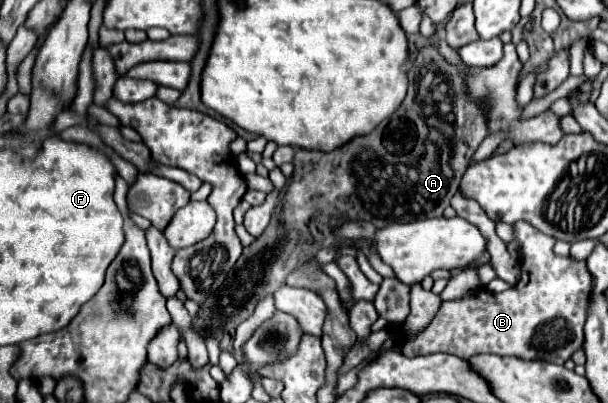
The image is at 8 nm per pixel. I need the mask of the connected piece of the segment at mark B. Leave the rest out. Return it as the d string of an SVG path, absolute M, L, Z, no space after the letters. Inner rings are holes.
M518 221L512 227L514 241L522 245L522 279L518 285L504 293L480 291L474 297L442 303L428 329L402 345L402 353L406 353L406 357L442 351L470 359L478 353L498 353L564 365L564 361L582 347L582 329L592 285L586 263L570 257L558 257L552 251L556 243L554 237L546 237L526 221Z

